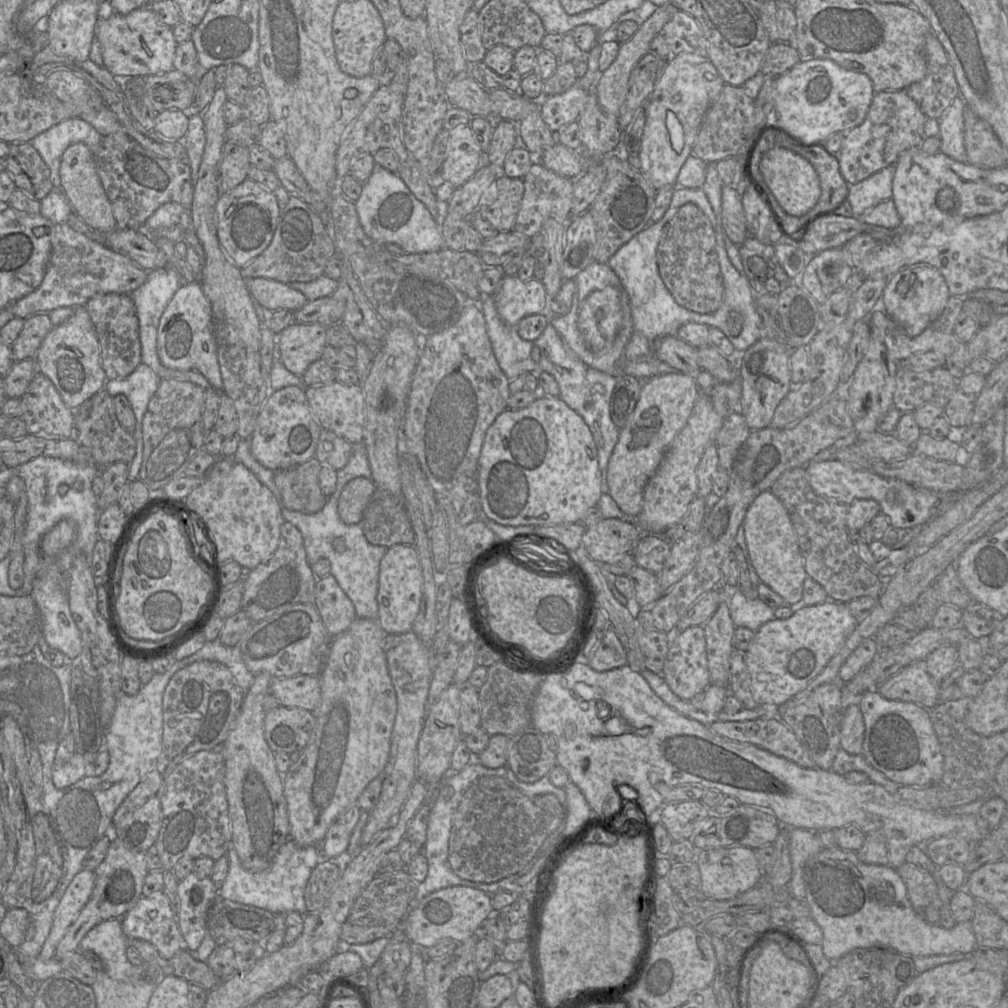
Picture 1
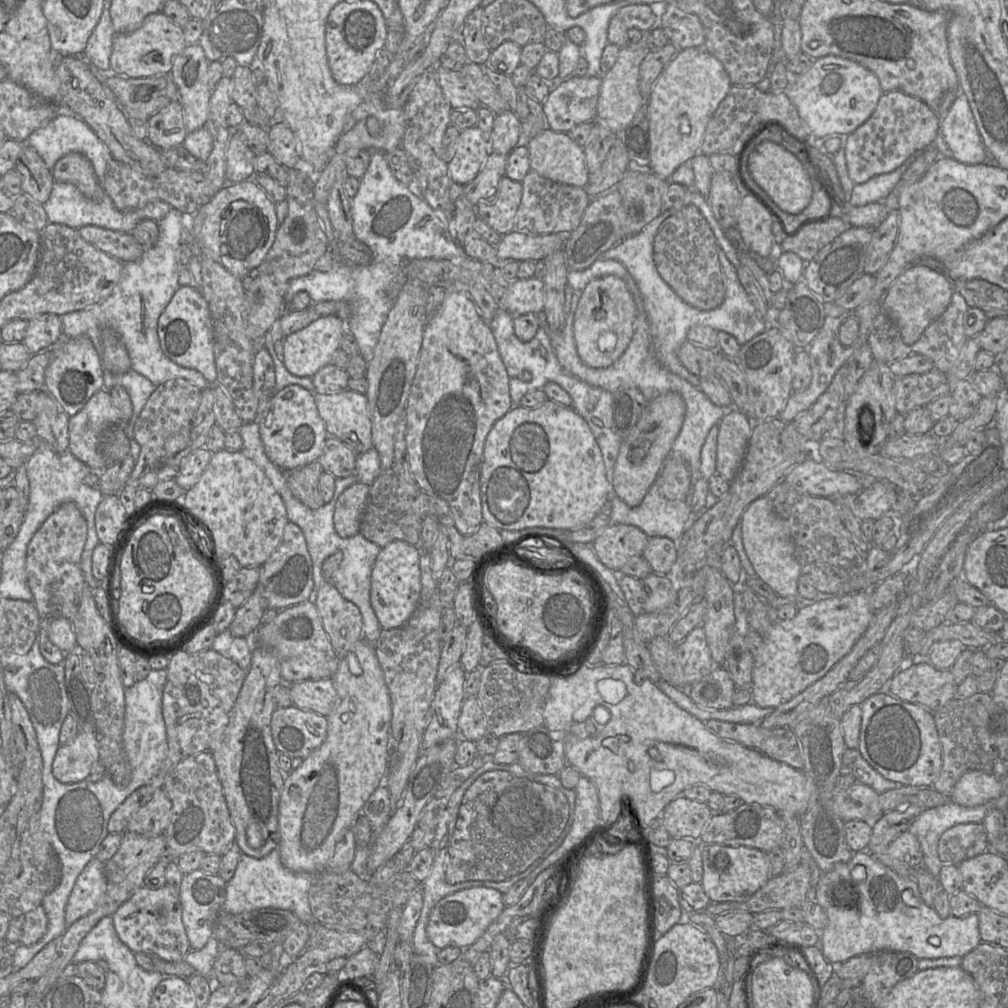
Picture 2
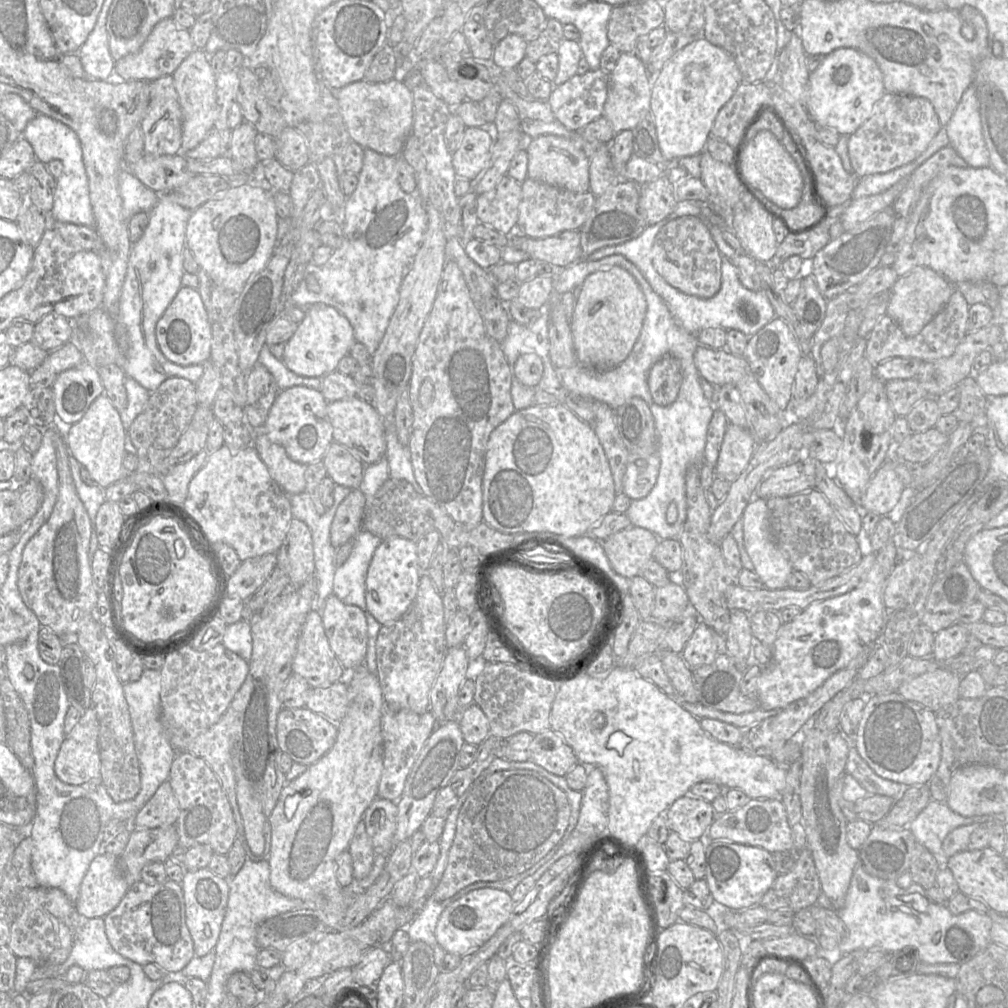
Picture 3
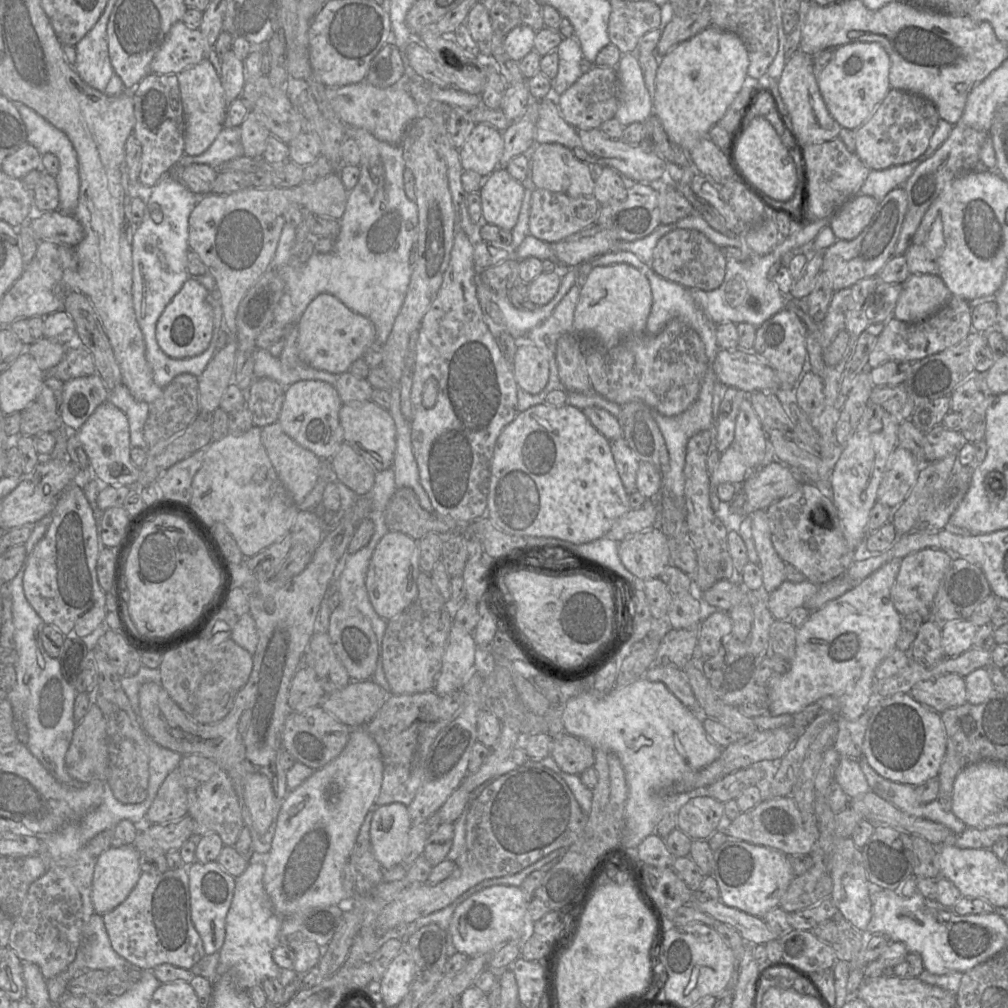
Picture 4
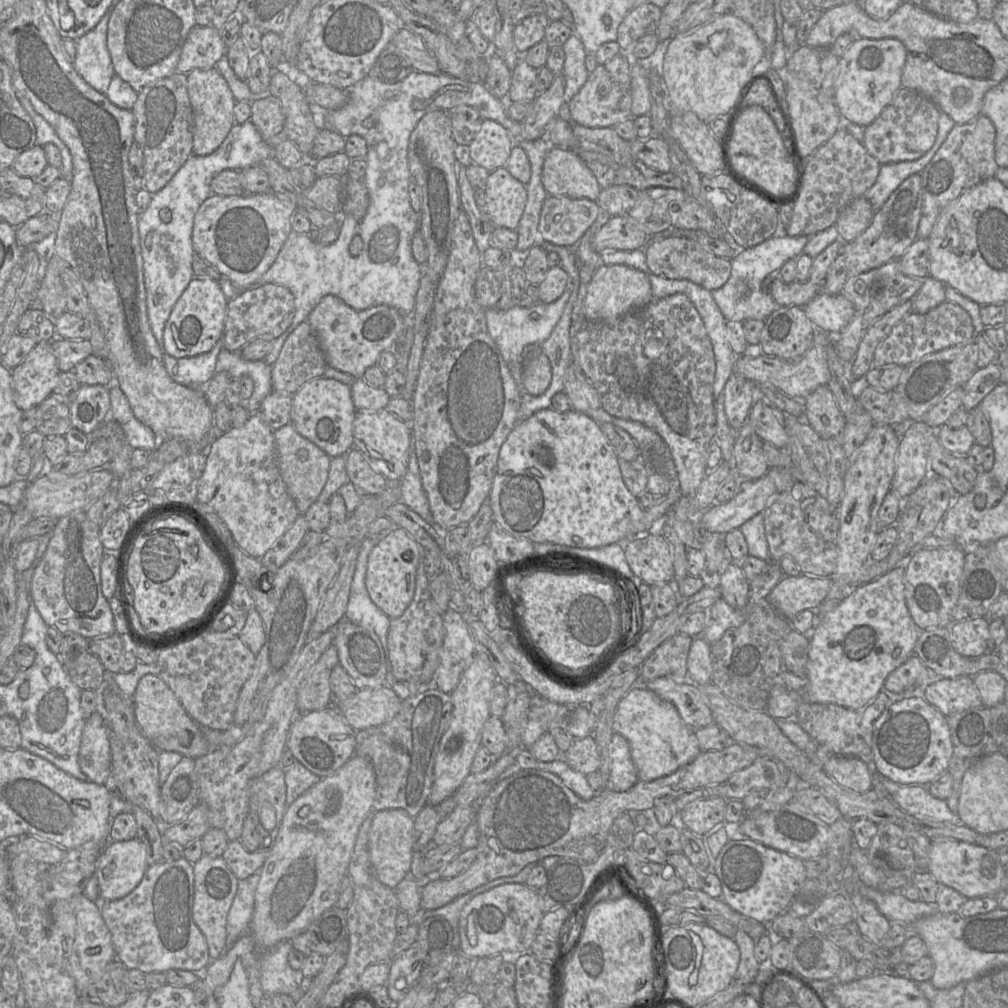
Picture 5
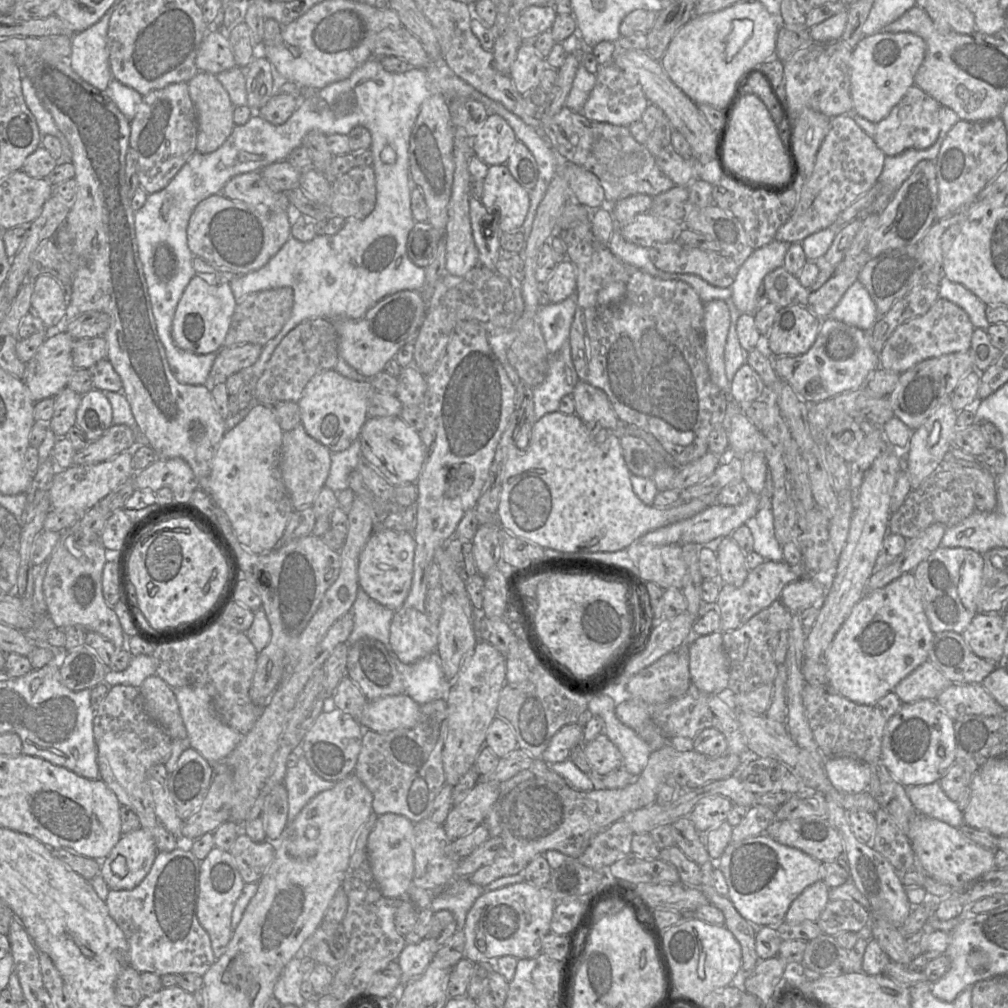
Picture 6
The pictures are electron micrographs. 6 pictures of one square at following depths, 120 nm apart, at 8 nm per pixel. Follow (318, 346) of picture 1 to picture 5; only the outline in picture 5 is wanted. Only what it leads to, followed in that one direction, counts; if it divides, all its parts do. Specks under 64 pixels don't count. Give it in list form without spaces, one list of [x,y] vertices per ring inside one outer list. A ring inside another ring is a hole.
[[[332,294],[321,299],[307,321],[320,342],[328,365],[355,378],[362,378],[367,368],[377,365],[380,354],[392,348],[405,324],[405,318],[393,307],[378,305],[356,311]]]

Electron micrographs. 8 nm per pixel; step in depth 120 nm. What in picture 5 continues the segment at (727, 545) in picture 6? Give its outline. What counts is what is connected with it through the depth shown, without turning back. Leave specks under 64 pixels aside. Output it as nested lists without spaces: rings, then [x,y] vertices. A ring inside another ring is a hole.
[[[732,562],[720,577],[722,598],[733,608],[742,609],[749,599],[750,585],[740,563]]]

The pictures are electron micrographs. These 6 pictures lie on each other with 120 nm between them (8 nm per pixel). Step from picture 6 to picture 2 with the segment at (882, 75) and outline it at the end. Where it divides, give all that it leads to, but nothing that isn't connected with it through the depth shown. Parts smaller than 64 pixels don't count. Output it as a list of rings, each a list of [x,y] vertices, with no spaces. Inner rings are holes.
[[[833,55],[817,59],[810,70],[803,74],[790,75],[789,84],[783,92],[795,106],[815,139],[847,137],[870,118],[883,94],[879,79],[873,72],[854,61]]]

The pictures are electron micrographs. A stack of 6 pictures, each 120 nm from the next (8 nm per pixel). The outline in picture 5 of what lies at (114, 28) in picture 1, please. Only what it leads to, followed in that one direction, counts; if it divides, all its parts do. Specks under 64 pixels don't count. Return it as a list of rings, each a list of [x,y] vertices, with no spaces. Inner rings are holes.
[[[196,25],[184,43],[176,72],[187,74],[196,68],[213,68],[225,56],[227,49],[219,30],[212,25],[205,27]]]

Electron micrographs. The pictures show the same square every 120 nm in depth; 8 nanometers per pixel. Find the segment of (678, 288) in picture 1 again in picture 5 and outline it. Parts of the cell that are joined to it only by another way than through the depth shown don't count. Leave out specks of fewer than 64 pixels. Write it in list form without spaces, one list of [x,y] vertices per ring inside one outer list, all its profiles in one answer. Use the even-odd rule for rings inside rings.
[[[670,236],[650,241],[645,247],[646,262],[655,275],[667,279],[689,280],[709,291],[721,288],[731,275],[731,259],[716,256],[697,241],[686,237]]]

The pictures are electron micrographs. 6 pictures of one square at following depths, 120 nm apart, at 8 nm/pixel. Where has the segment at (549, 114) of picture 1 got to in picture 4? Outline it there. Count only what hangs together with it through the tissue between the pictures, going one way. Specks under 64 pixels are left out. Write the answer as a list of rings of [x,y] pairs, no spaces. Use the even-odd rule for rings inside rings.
[[[594,66],[557,96],[556,103],[562,118],[568,124],[580,129],[597,129],[603,122],[615,116],[619,106],[619,91],[616,67]]]

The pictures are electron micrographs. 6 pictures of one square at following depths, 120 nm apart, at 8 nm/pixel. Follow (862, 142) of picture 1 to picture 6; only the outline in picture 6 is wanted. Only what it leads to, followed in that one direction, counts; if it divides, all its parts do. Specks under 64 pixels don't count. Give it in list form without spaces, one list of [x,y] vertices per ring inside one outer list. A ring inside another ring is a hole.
[[[913,85],[890,114],[876,124],[873,140],[877,147],[886,156],[896,156],[909,149],[924,150],[931,147],[940,131],[940,106],[933,97]]]

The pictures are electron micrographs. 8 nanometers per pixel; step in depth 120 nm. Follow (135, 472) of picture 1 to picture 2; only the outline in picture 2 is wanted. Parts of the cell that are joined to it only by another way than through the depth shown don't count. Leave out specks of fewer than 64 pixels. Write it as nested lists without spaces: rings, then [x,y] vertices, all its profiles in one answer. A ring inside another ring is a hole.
[[[131,369],[123,374],[112,374],[104,370],[104,387],[102,389],[110,392],[115,385],[123,386],[132,402],[133,413],[127,424],[124,424],[124,432],[130,440],[130,454],[137,460],[140,455],[140,445],[134,437],[134,425],[156,386],[147,377]]]

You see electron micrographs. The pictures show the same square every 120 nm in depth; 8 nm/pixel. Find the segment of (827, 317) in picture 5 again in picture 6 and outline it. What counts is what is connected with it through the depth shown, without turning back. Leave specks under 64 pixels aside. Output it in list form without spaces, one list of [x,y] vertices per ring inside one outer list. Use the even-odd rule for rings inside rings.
[[[859,281],[847,289],[829,317],[864,331],[870,331],[878,320],[876,305]]]

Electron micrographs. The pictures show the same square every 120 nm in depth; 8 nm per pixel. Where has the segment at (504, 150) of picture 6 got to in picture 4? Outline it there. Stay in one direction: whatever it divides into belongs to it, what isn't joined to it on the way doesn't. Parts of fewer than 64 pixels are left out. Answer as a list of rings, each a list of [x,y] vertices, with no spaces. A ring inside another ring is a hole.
[[[476,123],[459,149],[464,171],[474,171],[488,177],[499,166],[503,152],[503,131],[486,123]]]

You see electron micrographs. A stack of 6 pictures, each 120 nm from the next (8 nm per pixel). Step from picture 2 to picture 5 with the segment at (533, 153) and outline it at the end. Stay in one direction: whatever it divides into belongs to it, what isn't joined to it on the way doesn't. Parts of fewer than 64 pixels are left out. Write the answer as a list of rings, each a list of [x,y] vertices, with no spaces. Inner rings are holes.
[[[551,147],[543,164],[541,181],[548,196],[597,201],[601,187],[585,163],[570,149]]]

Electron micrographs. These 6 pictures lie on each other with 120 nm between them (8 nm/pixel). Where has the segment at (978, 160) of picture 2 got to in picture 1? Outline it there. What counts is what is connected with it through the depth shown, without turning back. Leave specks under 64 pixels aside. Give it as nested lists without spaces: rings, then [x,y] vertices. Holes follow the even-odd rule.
[[[962,96],[956,97],[939,121],[940,152],[953,160],[967,163],[967,153],[964,145],[964,118],[966,102]]]

